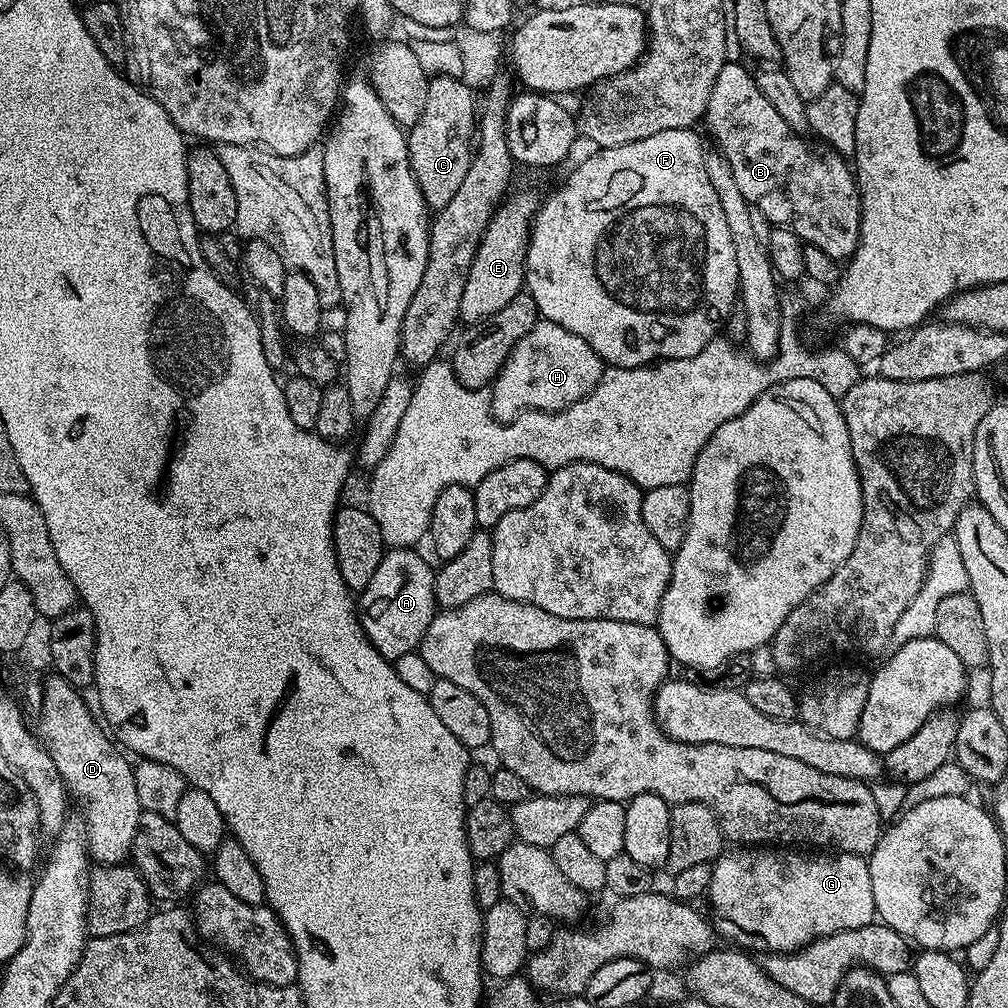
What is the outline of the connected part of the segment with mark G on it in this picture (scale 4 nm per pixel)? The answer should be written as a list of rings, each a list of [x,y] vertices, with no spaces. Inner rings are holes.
[[[740,846],[731,852],[725,851],[716,857],[712,864],[712,877],[710,886],[706,893],[706,900],[712,903],[710,920],[715,931],[721,937],[733,940],[733,945],[744,950],[751,950],[753,953],[767,954],[769,952],[796,952],[799,948],[806,947],[810,942],[814,942],[823,936],[829,936],[842,930],[854,930],[858,926],[866,926],[873,923],[878,916],[878,901],[874,898],[874,886],[870,886],[870,870],[868,861],[864,856],[855,856],[853,852],[833,851],[831,854],[816,854],[820,856],[807,856],[804,850],[781,850],[776,846]]]

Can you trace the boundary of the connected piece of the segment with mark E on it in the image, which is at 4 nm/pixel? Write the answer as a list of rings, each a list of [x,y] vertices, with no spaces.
[[[528,192],[511,196],[492,215],[492,221],[486,226],[474,254],[468,281],[462,290],[460,320],[465,325],[476,324],[482,318],[490,318],[490,314],[498,314],[498,310],[502,310],[502,306],[506,306],[506,302],[510,302],[510,298],[514,298],[525,287],[524,263],[528,253],[530,225],[536,215],[538,200]]]

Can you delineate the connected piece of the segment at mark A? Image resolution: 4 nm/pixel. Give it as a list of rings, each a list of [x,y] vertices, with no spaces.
[[[415,547],[388,548],[382,562],[378,562],[378,570],[374,570],[374,578],[370,578],[370,586],[366,586],[358,596],[360,625],[366,638],[370,638],[370,642],[376,647],[378,654],[382,654],[393,662],[402,654],[419,649],[422,638],[438,611],[436,572],[416,551]]]

